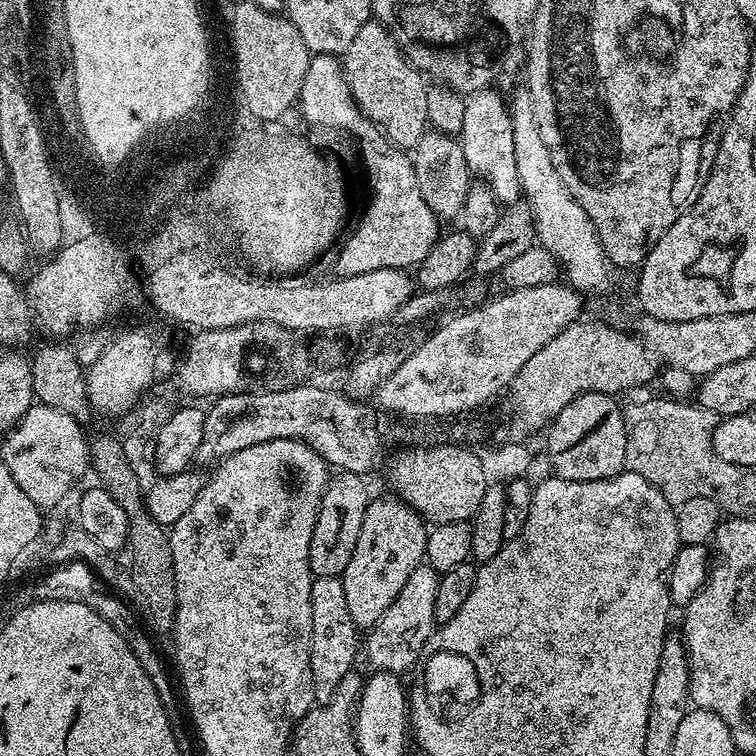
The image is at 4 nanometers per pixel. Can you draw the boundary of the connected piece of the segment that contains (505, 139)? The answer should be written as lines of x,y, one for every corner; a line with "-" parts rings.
489,86
481,92
471,93
464,100
466,115
458,139
466,154
469,173
488,184
501,205
509,206
521,197
514,156
514,126
509,101
500,97
494,89
495,87

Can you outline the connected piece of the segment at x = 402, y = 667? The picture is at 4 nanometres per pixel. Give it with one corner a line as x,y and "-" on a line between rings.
421,562
410,574
410,578
406,578
406,586
402,586
398,598
390,602
390,610
386,610
386,614
382,614
382,618
378,618
378,622
372,625
367,633
368,660
375,671
404,674
404,671
407,673
415,665
422,646
437,627
434,602
440,578
441,573
431,568
427,562

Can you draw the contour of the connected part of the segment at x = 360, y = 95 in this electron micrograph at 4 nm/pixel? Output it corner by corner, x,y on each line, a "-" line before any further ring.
373,18
364,23
362,30
358,30
354,42
350,42
350,46
342,53
342,63
346,82
350,86
352,97
356,100
360,110
365,112
399,148
415,149
416,144
424,137
425,131
429,127
426,114
429,89
424,88
425,77
408,61
408,57
394,42
392,35
383,28
379,20

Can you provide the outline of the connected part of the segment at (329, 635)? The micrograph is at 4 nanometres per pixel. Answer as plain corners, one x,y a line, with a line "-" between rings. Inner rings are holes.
317,576
310,590
310,614
312,637
310,638
310,670
312,671
312,695
323,702
334,694
334,686
342,674
353,671
356,660
356,623
346,607
346,592
342,590
339,576

